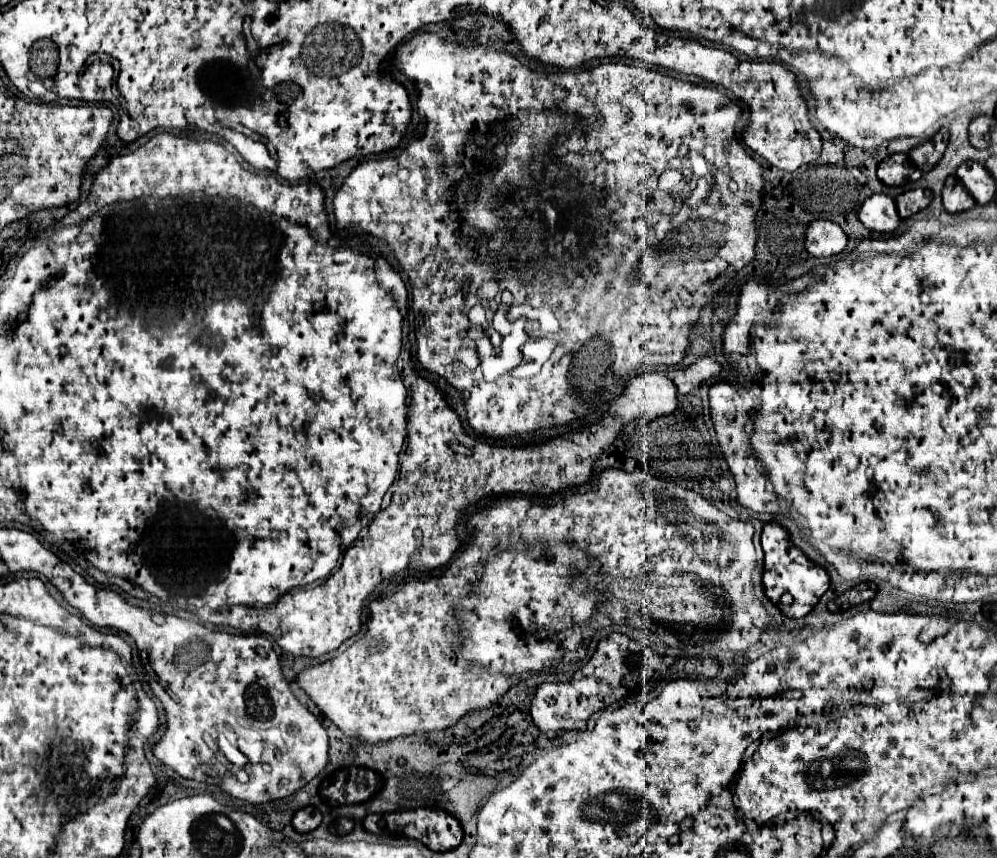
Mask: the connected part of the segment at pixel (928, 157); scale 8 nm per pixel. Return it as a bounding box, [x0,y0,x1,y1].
[910,130,946,172]

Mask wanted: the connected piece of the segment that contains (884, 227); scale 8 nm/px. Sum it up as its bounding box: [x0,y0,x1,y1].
[858,194,900,234]

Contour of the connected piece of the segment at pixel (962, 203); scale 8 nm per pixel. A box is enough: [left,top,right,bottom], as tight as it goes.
[942,176,976,214]

